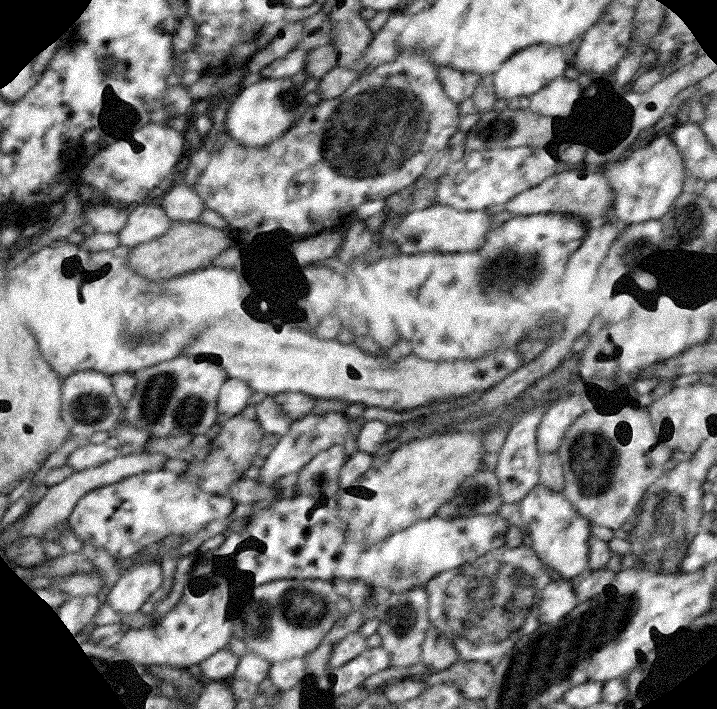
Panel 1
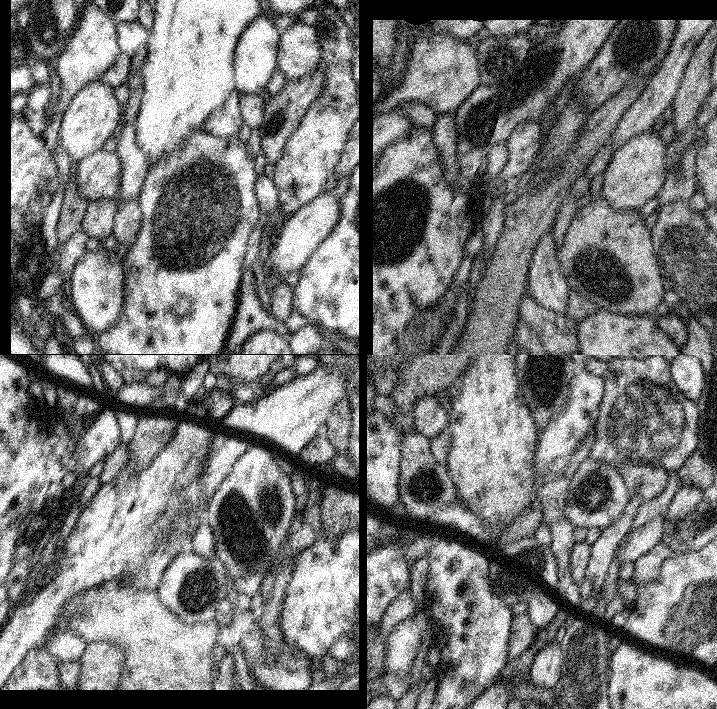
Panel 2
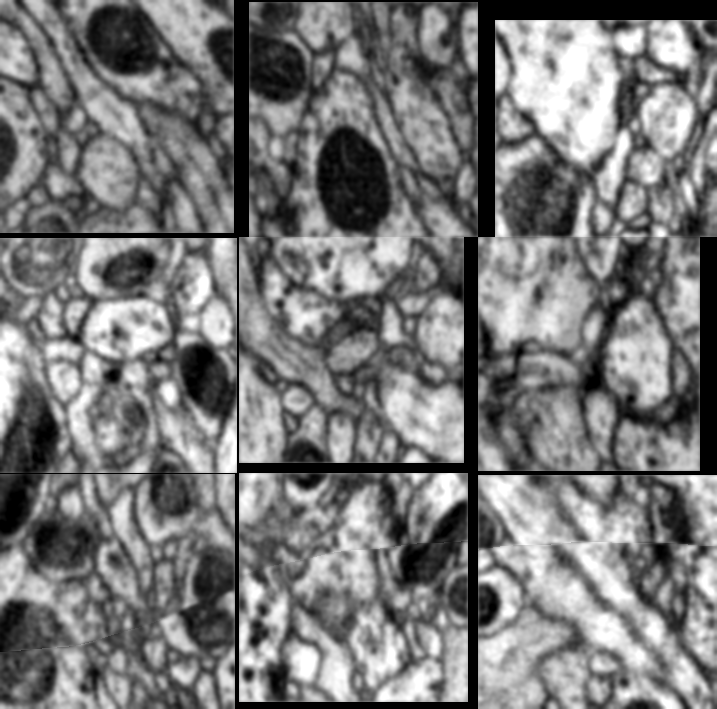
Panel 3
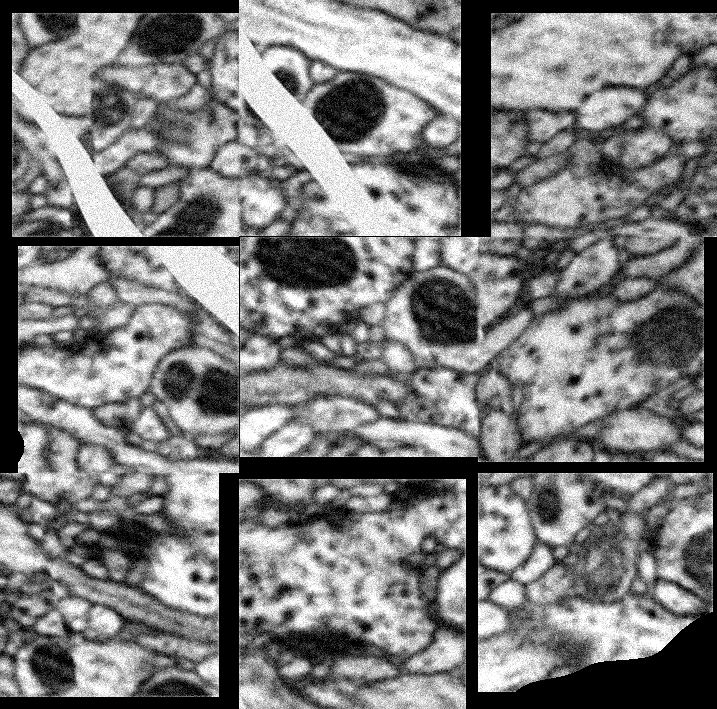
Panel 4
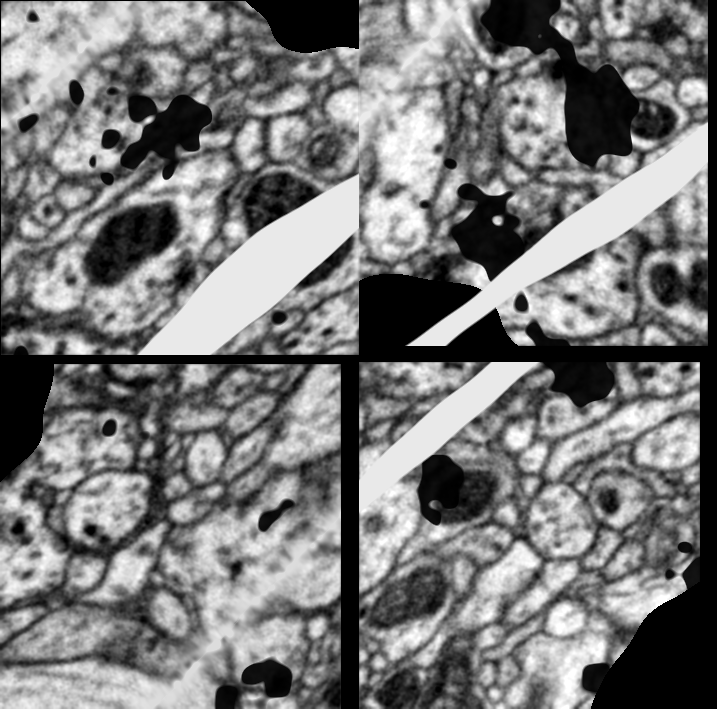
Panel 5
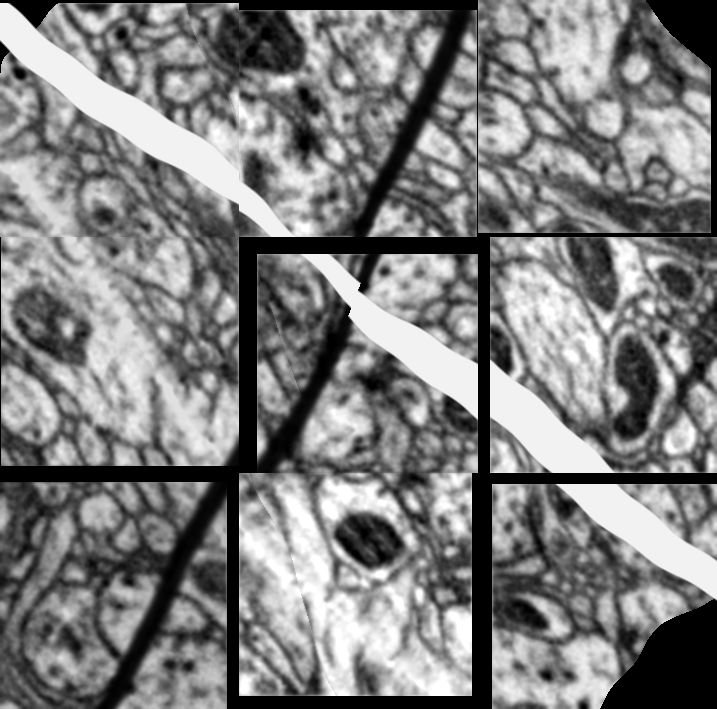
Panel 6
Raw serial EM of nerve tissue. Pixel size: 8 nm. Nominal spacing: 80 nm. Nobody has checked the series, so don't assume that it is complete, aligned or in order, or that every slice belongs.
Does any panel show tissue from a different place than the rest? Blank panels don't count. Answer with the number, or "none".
none

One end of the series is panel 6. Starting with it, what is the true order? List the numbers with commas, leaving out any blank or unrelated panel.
6, 5, 4, 3, 2, 1

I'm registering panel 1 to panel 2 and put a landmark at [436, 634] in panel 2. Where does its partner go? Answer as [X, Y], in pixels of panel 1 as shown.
[171, 595]

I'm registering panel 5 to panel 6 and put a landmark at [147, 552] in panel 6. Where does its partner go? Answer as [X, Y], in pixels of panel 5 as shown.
[169, 499]

